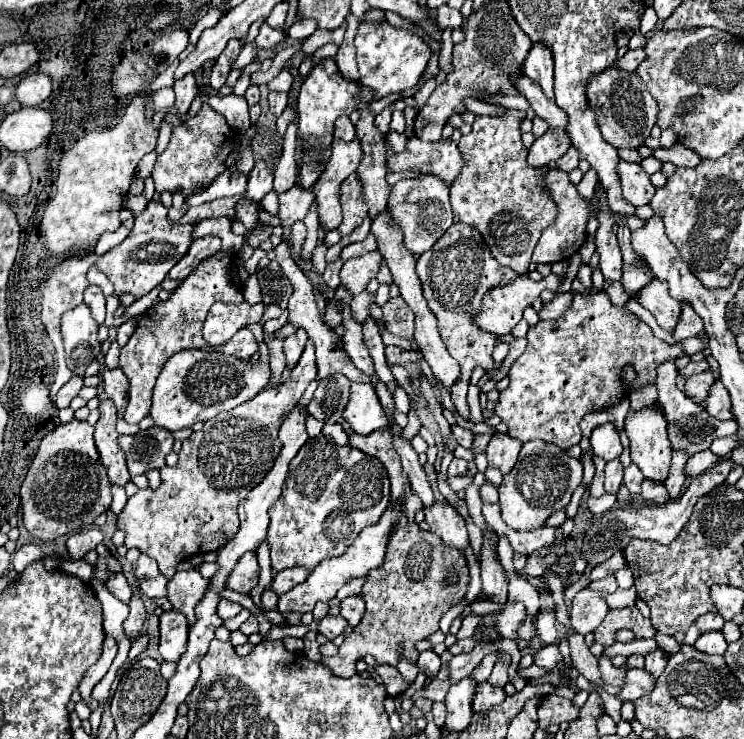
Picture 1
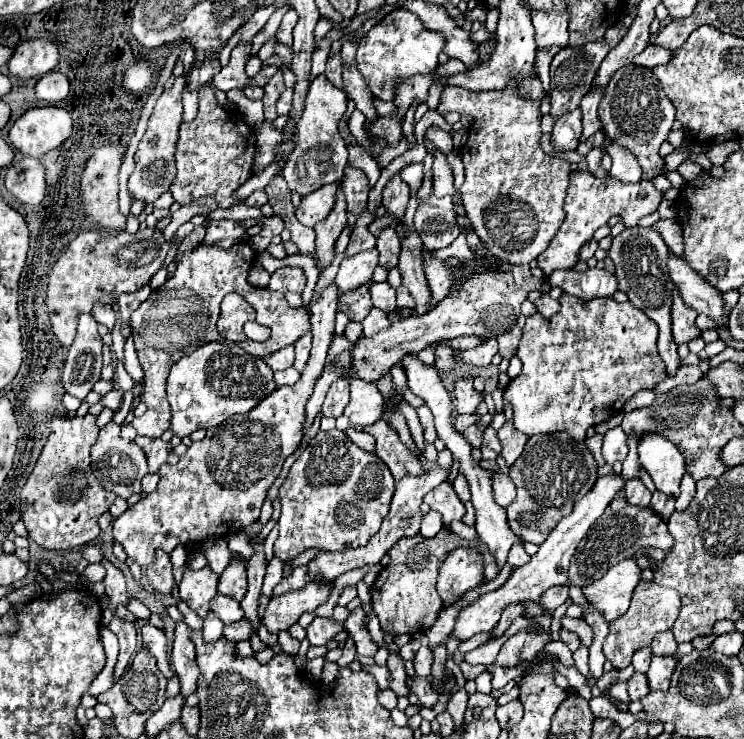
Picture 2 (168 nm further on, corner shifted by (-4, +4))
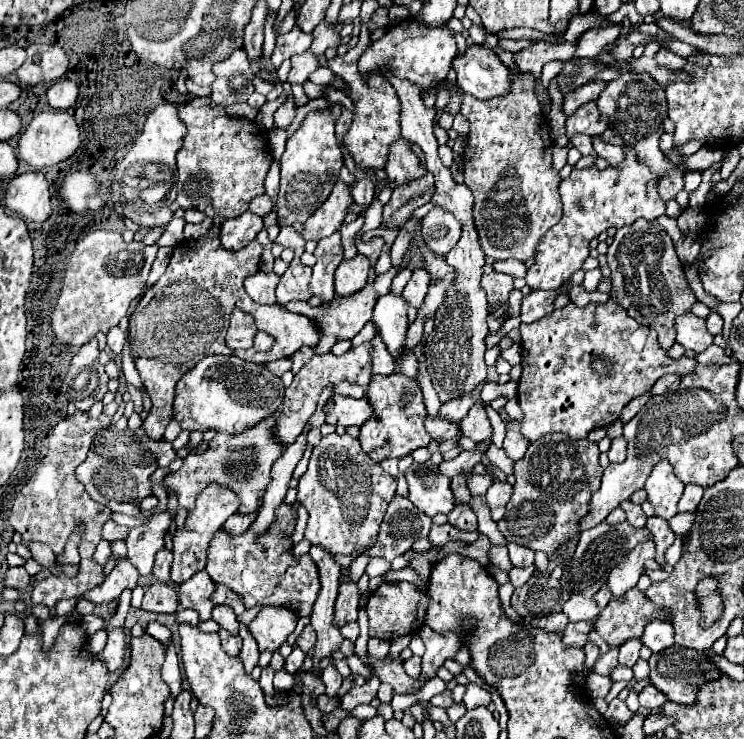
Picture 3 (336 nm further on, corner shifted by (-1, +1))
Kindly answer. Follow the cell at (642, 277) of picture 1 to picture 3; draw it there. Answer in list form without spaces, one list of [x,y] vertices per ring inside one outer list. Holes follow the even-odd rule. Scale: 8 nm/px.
[[[638,219],[630,227],[622,227],[616,231],[606,257],[608,267],[612,269],[610,297],[620,307],[626,307],[632,319],[644,323],[646,327],[656,329],[660,347],[668,351],[676,339],[674,331],[676,317],[688,313],[696,303],[696,297],[688,287],[682,263],[676,255],[670,235],[656,221]]]

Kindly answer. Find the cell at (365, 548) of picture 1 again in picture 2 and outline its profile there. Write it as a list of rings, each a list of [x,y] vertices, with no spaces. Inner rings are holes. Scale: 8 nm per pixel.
[[[311,580],[303,590],[273,596],[263,618],[267,630],[273,634],[277,634],[279,630],[287,630],[291,624],[299,620],[303,612],[315,612],[317,606],[325,604],[331,590],[333,590],[331,582]]]

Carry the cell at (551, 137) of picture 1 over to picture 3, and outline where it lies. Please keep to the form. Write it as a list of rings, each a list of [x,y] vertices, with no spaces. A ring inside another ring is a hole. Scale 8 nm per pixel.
[[[590,101],[590,103],[578,107],[578,111],[566,119],[568,137],[572,137],[576,133],[602,135],[606,129],[610,129],[610,121],[602,119],[602,115],[596,107],[596,101]]]

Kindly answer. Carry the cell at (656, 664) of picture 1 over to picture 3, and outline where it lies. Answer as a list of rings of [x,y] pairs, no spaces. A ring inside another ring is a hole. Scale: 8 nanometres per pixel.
[[[652,619],[644,627],[642,643],[652,653],[660,653],[662,649],[666,649],[666,647],[670,647],[674,643],[674,629],[672,629],[672,625],[668,621],[664,621],[664,619]]]

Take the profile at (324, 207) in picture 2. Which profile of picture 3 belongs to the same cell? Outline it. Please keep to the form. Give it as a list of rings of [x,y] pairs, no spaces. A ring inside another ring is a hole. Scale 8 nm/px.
[[[338,179],[326,203],[312,217],[308,217],[302,237],[306,241],[320,241],[338,231],[352,203],[354,199],[350,195],[350,189],[346,187],[346,183],[342,183],[342,179]]]

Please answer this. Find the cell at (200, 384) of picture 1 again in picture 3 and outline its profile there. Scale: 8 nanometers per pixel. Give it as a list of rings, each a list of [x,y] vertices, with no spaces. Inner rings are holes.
[[[210,355],[178,381],[174,419],[188,431],[216,429],[238,435],[240,431],[246,431],[262,419],[274,415],[282,405],[282,399],[284,385],[280,377],[272,375],[264,365],[254,365],[234,355]]]

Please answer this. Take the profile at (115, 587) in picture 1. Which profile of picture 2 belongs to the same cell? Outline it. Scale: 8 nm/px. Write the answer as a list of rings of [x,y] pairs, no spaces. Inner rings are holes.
[[[129,598],[129,606],[127,606],[127,610],[131,610],[135,616],[139,616],[139,618],[143,618],[143,620],[147,620],[149,618],[149,608],[141,602],[141,600],[137,600],[137,598]]]

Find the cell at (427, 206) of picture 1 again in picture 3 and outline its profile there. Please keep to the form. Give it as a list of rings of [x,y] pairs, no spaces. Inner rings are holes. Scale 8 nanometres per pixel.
[[[434,207],[422,219],[422,237],[426,245],[438,255],[446,255],[458,243],[460,235],[462,235],[460,221],[442,207]]]

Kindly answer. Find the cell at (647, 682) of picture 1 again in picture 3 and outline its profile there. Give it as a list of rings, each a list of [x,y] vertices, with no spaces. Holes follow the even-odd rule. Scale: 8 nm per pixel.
[[[672,645],[666,651],[654,653],[648,659],[648,663],[650,663],[650,683],[656,689],[660,689],[670,701],[680,703],[680,705],[694,705],[698,687],[702,687],[702,683],[710,683],[722,675],[722,671],[714,665],[712,659],[708,659],[708,655],[690,651],[690,649],[682,649],[678,645]]]

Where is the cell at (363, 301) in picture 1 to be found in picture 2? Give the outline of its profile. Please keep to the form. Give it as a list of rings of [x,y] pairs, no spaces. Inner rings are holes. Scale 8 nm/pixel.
[[[383,282],[383,284],[371,284],[369,286],[369,294],[371,296],[377,296],[377,298],[373,298],[373,306],[375,308],[381,308],[383,312],[393,312],[397,306],[395,306],[395,290],[387,284],[387,282]]]

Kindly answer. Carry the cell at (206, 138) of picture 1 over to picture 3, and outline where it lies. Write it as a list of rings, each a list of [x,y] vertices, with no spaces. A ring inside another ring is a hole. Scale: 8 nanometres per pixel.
[[[188,97],[178,107],[178,117],[188,133],[178,151],[178,197],[182,209],[198,209],[206,217],[238,217],[248,211],[250,201],[264,193],[264,177],[272,163],[268,139],[263,129],[240,117],[228,115],[222,107],[212,105],[210,97]]]

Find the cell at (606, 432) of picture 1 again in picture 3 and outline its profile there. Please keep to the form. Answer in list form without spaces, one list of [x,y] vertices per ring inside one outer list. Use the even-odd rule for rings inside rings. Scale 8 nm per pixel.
[[[624,437],[612,439],[612,447],[608,451],[608,459],[610,459],[610,463],[622,463],[626,459],[626,439]]]

